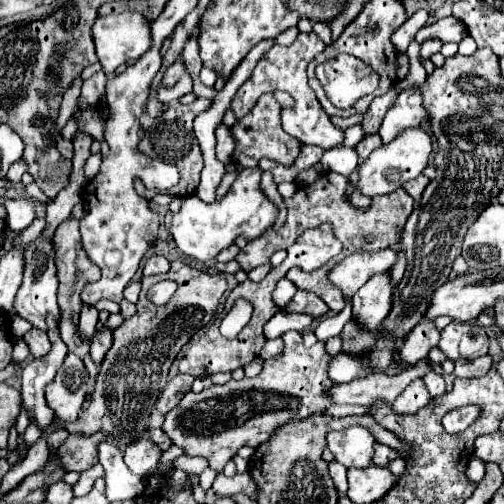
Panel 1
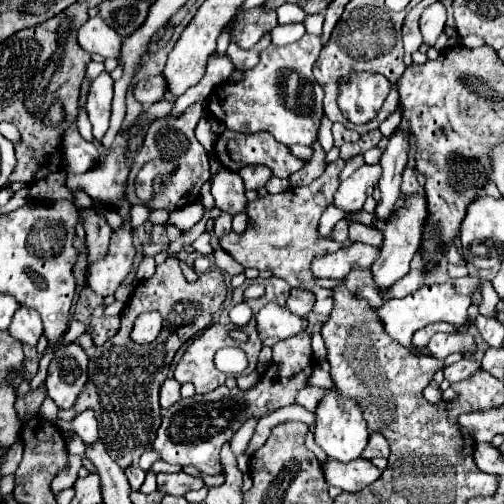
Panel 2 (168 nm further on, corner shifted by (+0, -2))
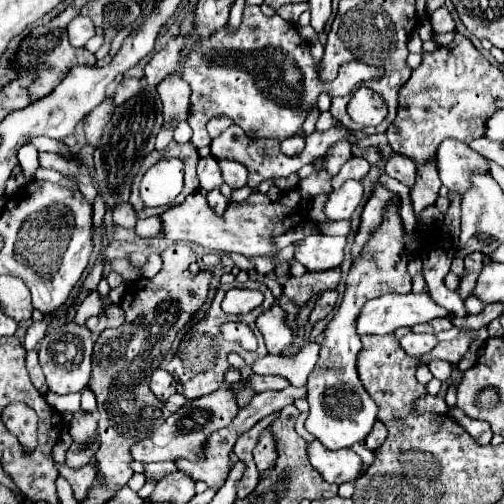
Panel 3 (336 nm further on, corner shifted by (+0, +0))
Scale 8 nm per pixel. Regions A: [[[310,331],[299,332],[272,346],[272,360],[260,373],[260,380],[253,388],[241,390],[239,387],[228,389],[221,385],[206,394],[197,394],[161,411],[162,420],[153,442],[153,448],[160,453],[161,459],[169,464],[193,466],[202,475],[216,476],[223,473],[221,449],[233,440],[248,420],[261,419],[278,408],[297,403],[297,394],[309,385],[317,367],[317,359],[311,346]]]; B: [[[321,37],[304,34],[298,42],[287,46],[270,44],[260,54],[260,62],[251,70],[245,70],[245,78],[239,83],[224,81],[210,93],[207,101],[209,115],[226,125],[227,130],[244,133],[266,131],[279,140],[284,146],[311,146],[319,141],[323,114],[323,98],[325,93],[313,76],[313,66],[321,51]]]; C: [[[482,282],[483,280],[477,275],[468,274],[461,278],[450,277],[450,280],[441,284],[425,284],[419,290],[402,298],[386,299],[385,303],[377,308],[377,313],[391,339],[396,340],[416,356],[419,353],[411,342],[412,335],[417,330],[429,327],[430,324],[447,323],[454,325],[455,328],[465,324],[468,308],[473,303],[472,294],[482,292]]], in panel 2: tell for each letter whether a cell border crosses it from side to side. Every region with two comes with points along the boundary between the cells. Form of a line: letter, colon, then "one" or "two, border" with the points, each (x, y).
A: one
B: one
C: one

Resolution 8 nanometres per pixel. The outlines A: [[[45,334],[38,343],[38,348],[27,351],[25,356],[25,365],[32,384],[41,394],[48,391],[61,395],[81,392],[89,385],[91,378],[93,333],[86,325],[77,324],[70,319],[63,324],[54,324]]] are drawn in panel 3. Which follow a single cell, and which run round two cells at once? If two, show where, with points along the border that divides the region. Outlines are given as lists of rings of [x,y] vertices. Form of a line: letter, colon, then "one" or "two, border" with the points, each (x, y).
A: two, border (38, 348), (39, 366), (49, 390)

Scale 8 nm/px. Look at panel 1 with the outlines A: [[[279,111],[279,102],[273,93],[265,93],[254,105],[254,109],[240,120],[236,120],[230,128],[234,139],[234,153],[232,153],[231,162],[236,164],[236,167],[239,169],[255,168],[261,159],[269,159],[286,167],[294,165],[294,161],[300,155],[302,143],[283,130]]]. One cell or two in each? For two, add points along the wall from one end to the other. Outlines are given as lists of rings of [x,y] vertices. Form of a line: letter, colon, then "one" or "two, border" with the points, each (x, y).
A: one

